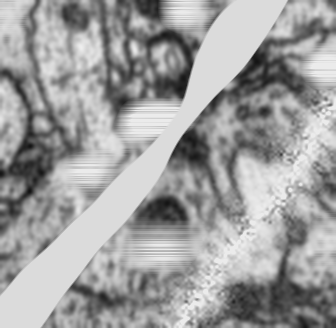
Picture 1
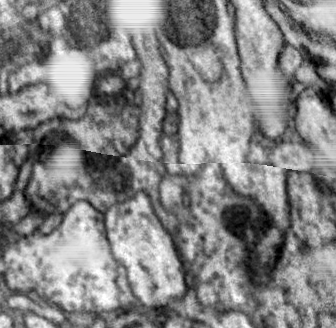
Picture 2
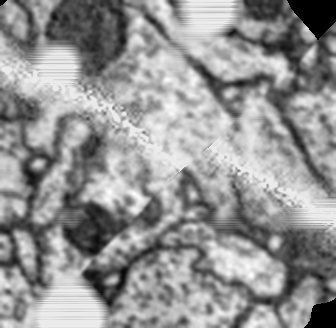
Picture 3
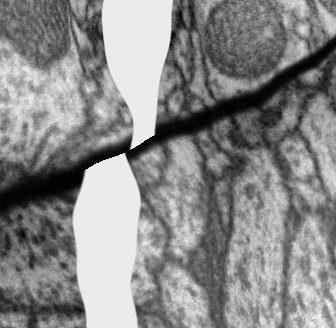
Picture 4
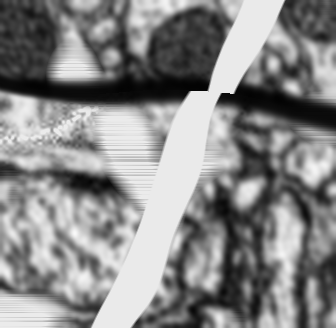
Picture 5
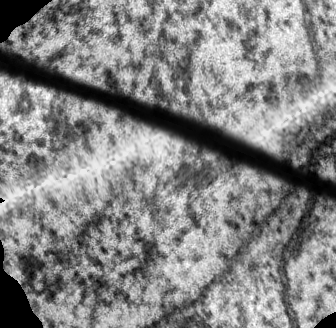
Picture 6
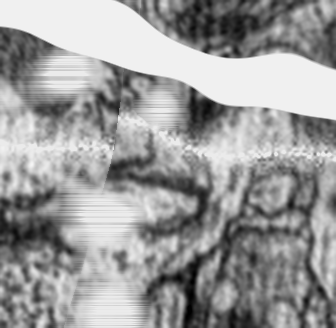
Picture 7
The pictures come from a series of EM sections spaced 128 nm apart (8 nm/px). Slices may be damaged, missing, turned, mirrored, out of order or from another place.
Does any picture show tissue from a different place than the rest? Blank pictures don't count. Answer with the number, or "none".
6

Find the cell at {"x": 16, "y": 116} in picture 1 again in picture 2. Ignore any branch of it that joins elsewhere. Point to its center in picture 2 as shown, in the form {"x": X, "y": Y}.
{"x": 317, "y": 122}

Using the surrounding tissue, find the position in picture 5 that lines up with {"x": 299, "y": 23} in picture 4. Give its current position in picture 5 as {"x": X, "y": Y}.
{"x": 269, "y": 47}

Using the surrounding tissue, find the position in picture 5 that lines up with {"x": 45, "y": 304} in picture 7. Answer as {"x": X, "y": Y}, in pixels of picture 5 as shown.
{"x": 38, "y": 220}

